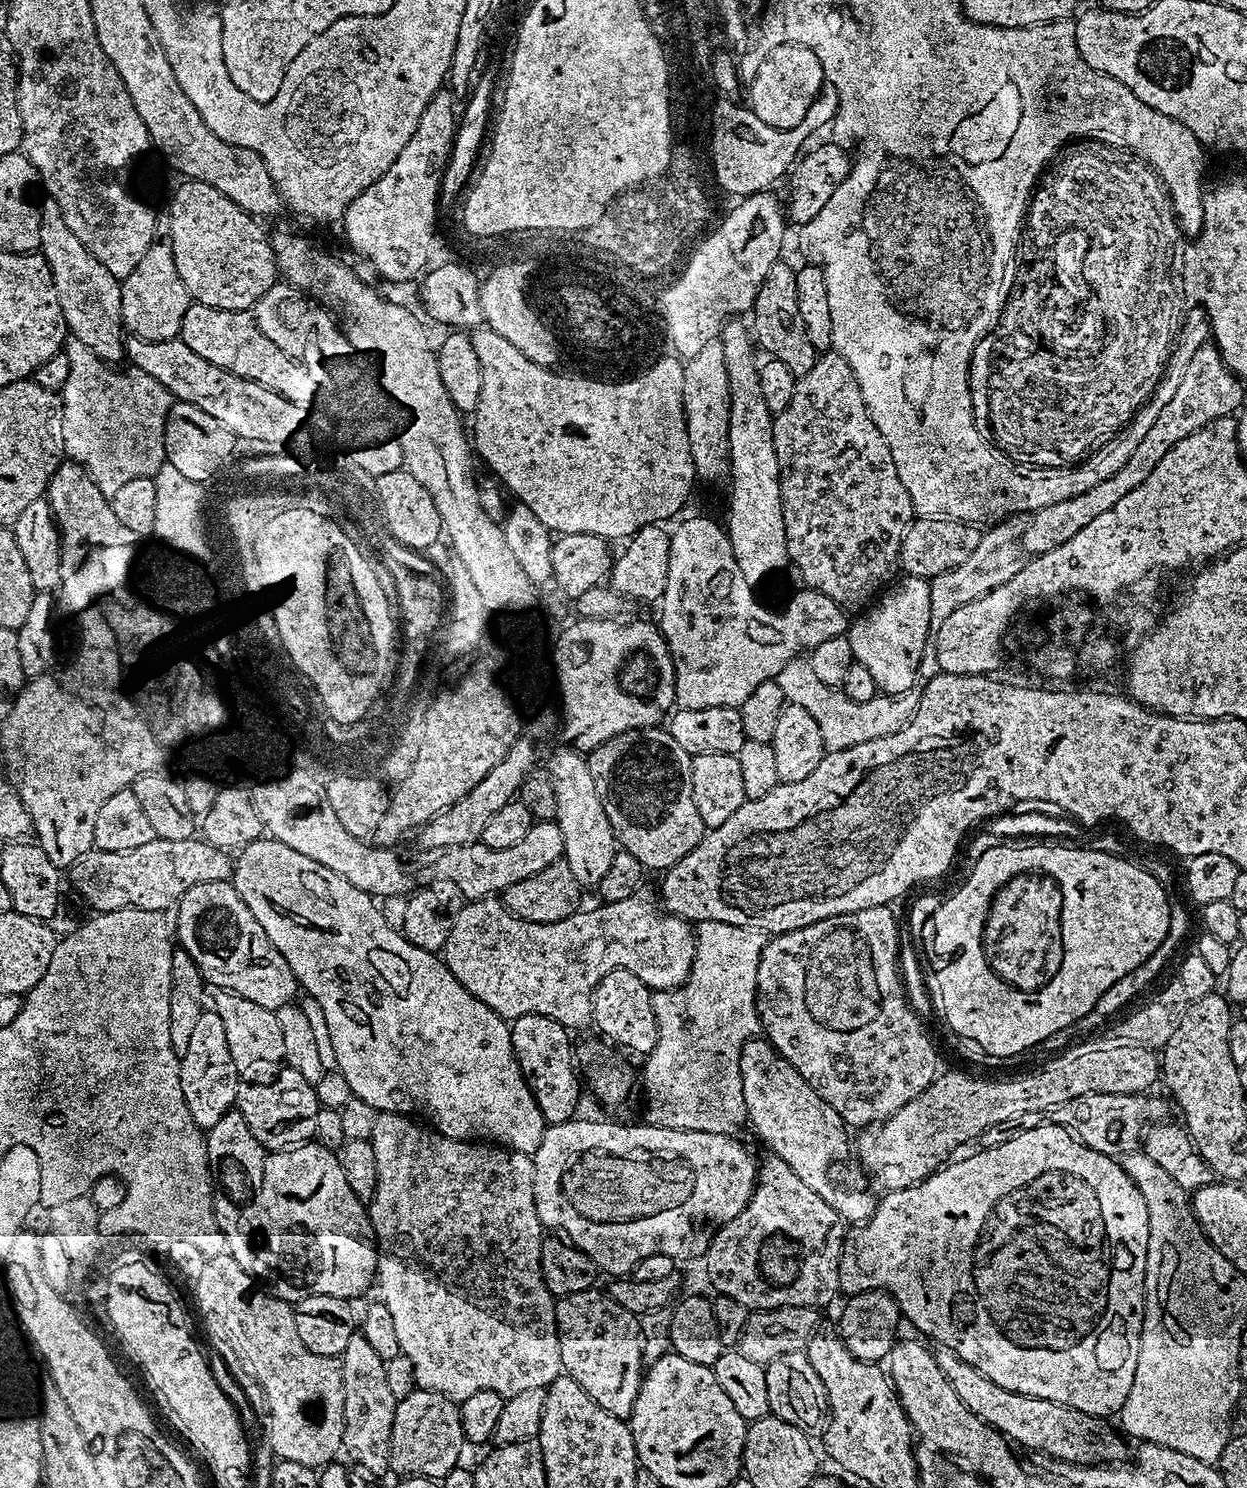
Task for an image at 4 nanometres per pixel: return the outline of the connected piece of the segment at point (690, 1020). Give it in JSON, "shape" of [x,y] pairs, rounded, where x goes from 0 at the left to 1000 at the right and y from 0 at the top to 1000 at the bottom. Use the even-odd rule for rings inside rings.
{"shape":[[[572,618],[561,619],[557,626],[558,640],[552,659],[545,664],[523,667],[528,698],[516,715],[516,737],[520,743],[516,745],[516,752],[535,758],[563,759],[566,762],[583,763],[589,761],[589,758],[597,757],[600,751],[598,741],[595,738],[593,709],[597,700],[610,693],[606,681],[606,658],[614,629],[604,624],[593,624]]]}

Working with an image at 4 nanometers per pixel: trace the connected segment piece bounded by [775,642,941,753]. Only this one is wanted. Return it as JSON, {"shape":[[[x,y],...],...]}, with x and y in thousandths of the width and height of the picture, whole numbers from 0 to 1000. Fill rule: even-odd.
{"shape":[[[750,432],[741,435],[738,450],[735,454],[735,458],[732,462],[719,468],[704,466],[698,469],[698,472],[682,472],[674,462],[662,461],[653,454],[650,443],[639,442],[630,445],[627,450],[624,450],[621,458],[627,464],[630,471],[637,474],[643,474],[656,485],[656,491],[659,493],[662,506],[672,504],[682,504],[682,501],[691,501],[691,499],[701,499],[701,496],[711,496],[711,493],[722,492],[731,484],[731,481],[736,477],[736,473],[741,466],[741,460],[755,452],[751,442]]]}

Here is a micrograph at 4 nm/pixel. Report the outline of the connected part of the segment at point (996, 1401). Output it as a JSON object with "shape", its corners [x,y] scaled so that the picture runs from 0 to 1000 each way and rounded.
{"shape":[[[751,905],[749,911],[753,921],[762,929],[765,937],[768,937],[771,945],[775,945],[778,950],[784,952],[788,957],[803,962],[812,971],[819,970],[828,976],[835,976],[844,981],[851,981],[856,985],[868,987],[894,985],[905,981],[905,968],[894,959],[892,960],[886,952],[871,950],[868,948],[861,948],[861,945],[852,945],[839,940],[829,940],[807,934],[807,931],[794,929],[787,921],[781,921],[778,915],[771,915],[771,913],[768,913],[768,910],[761,906]]]}

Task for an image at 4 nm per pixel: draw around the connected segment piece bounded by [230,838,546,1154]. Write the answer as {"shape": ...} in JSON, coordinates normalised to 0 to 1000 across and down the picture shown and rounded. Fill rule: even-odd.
{"shape":[[[209,563],[203,567],[193,570],[188,578],[185,594],[189,596],[194,606],[200,609],[200,614],[207,617],[207,622],[213,625],[213,630],[229,644],[233,652],[237,656],[238,662],[246,669],[255,672],[258,679],[261,683],[261,688],[264,690],[265,698],[268,702],[268,708],[270,711],[270,718],[281,727],[281,733],[284,737],[290,738],[290,741],[297,741],[302,747],[322,747],[330,749],[334,751],[339,751],[350,760],[354,761],[362,766],[374,766],[376,767],[394,767],[402,772],[407,772],[411,774],[423,774],[424,776],[431,773],[431,767],[435,767],[435,762],[437,759],[436,752],[422,730],[422,727],[417,721],[417,717],[414,713],[414,709],[411,708],[411,692],[403,683],[399,682],[393,676],[383,673],[367,657],[359,651],[359,649],[350,640],[342,640],[335,636],[332,636],[320,624],[314,624],[310,621],[302,606],[299,603],[286,596],[277,593],[277,590],[263,585],[261,582],[256,581],[249,577],[239,574],[232,569],[217,563]]]}

